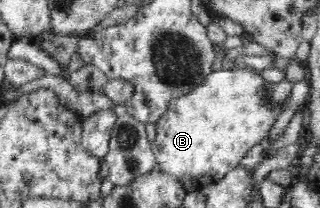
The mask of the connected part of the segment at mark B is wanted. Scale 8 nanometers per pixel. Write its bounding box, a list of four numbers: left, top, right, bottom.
[152,68,283,190]

